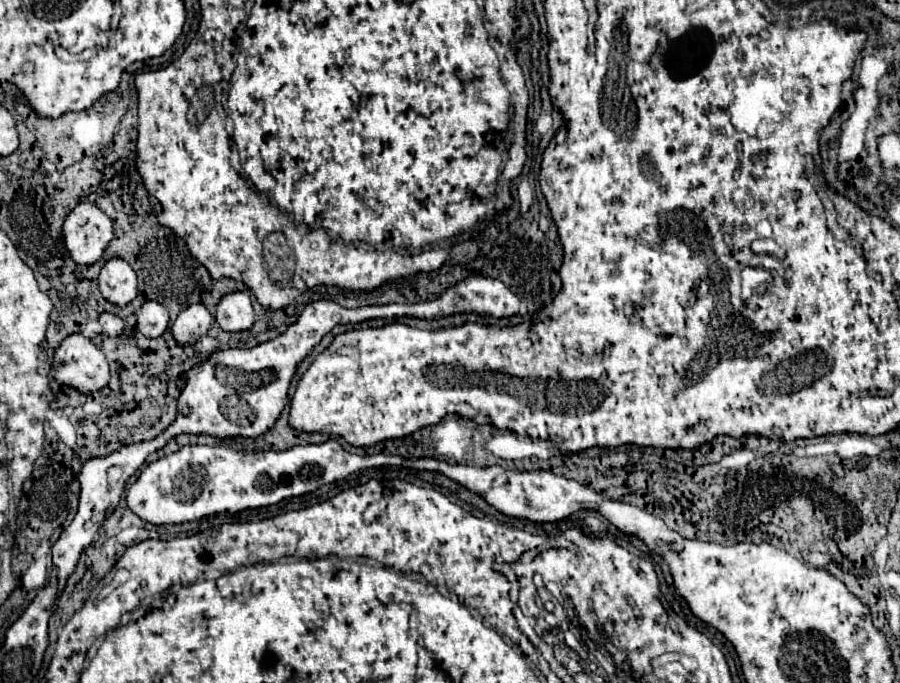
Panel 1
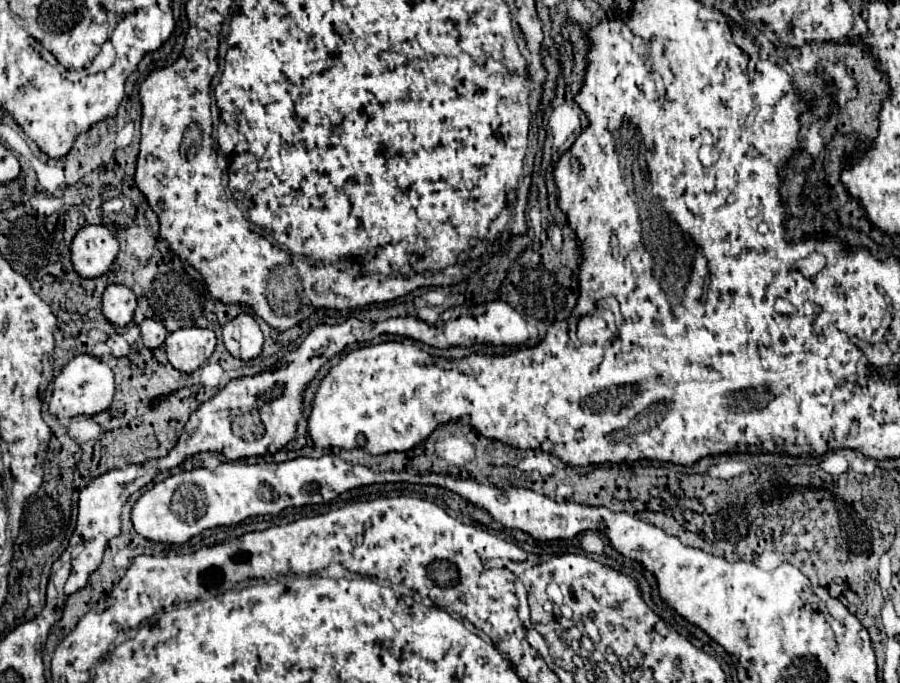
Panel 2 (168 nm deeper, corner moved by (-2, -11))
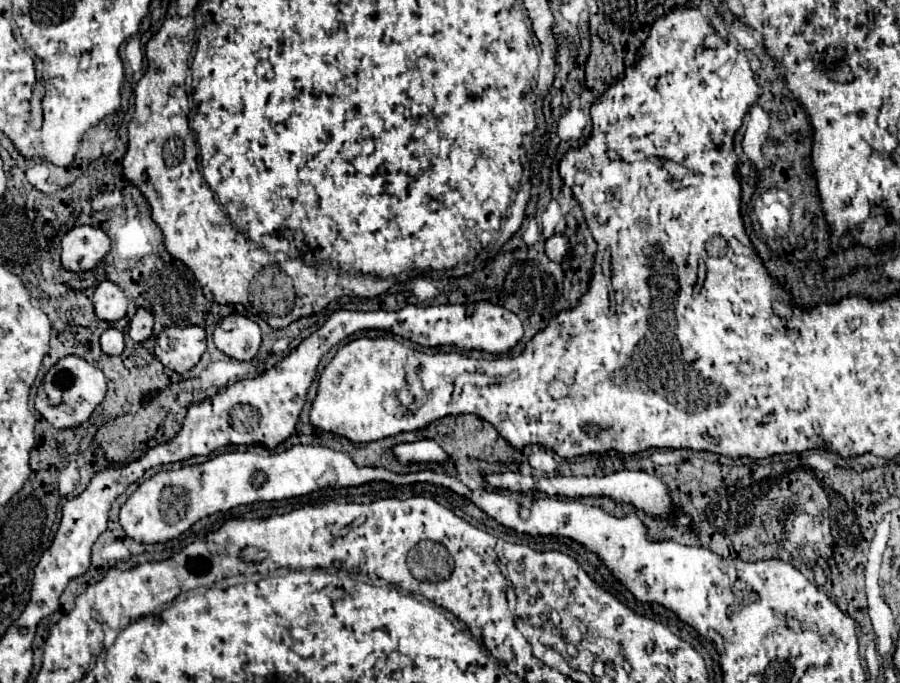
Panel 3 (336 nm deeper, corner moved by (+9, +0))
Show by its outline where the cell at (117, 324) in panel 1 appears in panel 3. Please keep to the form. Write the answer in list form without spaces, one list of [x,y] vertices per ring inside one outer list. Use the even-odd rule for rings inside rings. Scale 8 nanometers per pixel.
[[[110,327],[102,333],[100,337],[100,345],[102,345],[102,351],[108,353],[108,355],[120,355],[124,351],[124,337],[118,329]]]

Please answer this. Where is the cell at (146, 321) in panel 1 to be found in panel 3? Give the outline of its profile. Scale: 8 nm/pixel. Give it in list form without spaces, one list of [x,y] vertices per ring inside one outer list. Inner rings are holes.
[[[138,307],[134,317],[130,319],[130,329],[128,329],[128,335],[134,339],[134,341],[146,341],[150,335],[152,335],[152,313],[148,313],[146,309]]]

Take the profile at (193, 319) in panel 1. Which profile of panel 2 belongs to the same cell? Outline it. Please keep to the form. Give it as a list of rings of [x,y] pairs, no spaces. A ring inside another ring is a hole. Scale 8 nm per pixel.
[[[183,328],[167,336],[165,350],[171,366],[179,372],[193,374],[215,350],[215,332],[209,328]]]

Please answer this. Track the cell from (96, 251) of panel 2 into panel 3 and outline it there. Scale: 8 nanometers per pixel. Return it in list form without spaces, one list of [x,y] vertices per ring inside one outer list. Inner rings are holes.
[[[72,227],[62,237],[62,267],[68,271],[90,271],[110,251],[110,239],[100,227]]]

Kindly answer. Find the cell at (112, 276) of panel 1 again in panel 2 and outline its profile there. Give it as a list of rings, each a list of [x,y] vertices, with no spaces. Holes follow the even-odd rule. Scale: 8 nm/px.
[[[119,284],[107,286],[103,294],[103,316],[113,326],[127,326],[133,320],[133,310],[137,308],[135,294]]]

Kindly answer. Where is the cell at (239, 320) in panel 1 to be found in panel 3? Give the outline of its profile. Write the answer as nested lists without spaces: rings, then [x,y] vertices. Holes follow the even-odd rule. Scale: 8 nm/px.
[[[230,313],[216,325],[214,343],[228,357],[250,361],[260,347],[260,327],[242,313]]]

